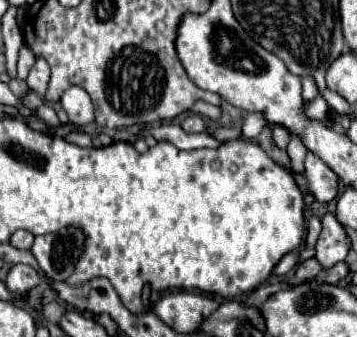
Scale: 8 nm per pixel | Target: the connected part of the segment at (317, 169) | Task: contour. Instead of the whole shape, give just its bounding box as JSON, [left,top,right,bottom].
[304,151,340,205]

